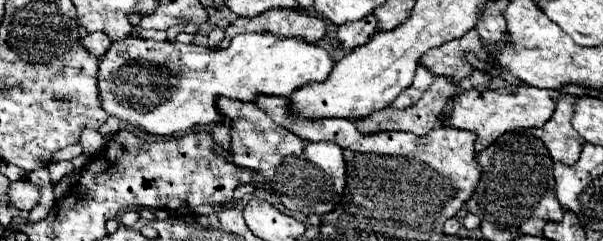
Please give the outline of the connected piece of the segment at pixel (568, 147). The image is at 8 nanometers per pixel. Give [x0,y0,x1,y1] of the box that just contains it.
[532,94,584,164]

